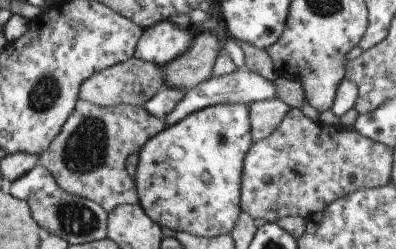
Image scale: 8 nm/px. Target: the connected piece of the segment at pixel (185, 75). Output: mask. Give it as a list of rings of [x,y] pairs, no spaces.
[[[210,30],[202,32],[193,40],[193,46],[188,52],[162,66],[165,70],[164,87],[176,87],[187,91],[210,78],[221,51],[220,46],[218,38]]]

